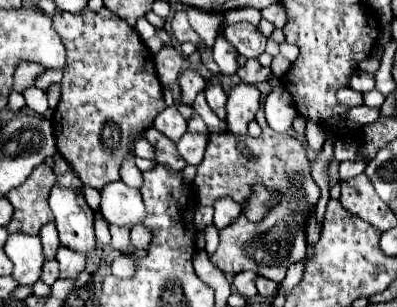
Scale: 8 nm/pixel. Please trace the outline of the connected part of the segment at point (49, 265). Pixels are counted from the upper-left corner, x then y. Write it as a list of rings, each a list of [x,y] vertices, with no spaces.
[[[53,259],[53,261],[45,261],[41,281],[51,287],[51,285],[57,281],[57,277],[59,277],[59,265],[57,265],[57,261],[55,261],[55,259]]]

